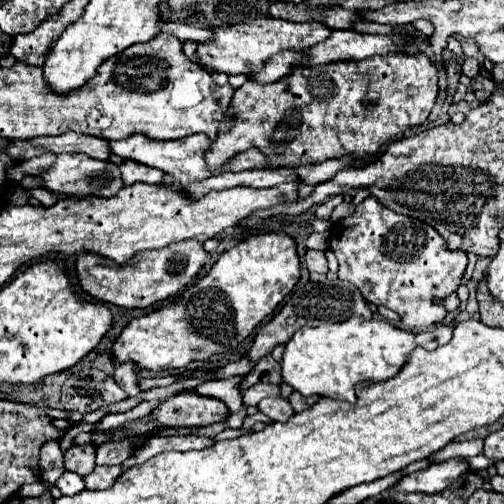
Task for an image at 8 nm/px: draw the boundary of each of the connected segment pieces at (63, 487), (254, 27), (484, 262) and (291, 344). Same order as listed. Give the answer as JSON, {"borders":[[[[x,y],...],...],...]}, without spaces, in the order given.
{"borders":[[[[64,471],[62,477],[56,481],[56,487],[64,493],[64,495],[74,495],[74,493],[80,493],[84,489],[84,479],[78,477],[76,473],[72,471]]],[[[257,17],[247,22],[240,22],[238,25],[222,25],[222,27],[208,27],[208,31],[214,35],[212,41],[196,43],[196,59],[216,71],[226,75],[236,73],[252,73],[262,71],[262,67],[272,59],[274,55],[282,51],[304,51],[324,39],[330,37],[332,29],[328,29],[322,23],[311,21],[307,23],[295,23],[284,19],[272,17]]],[[[478,257],[472,277],[476,284],[478,284],[483,279],[490,262],[490,257]]],[[[352,317],[346,323],[330,323],[320,327],[302,327],[286,343],[282,355],[282,381],[302,395],[322,395],[348,403],[356,403],[354,385],[360,381],[386,381],[404,365],[406,357],[414,347],[421,346],[434,351],[450,341],[448,327],[419,330],[418,333],[398,329],[388,321],[380,319],[358,319]]]]}

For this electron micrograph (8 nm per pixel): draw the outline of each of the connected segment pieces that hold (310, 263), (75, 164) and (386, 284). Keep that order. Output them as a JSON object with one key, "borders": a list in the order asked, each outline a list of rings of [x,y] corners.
{"borders":[[[[306,251],[306,267],[308,271],[318,271],[318,273],[328,273],[328,261],[326,261],[326,253],[324,251]]],[[[86,153],[58,155],[58,161],[40,177],[44,181],[44,187],[50,191],[56,191],[60,197],[86,197],[86,195],[110,197],[110,195],[116,195],[124,187],[122,173],[118,171],[118,165],[114,165],[112,161],[92,159]]],[[[372,195],[356,207],[354,215],[334,223],[330,249],[340,263],[338,277],[356,285],[376,307],[384,305],[396,311],[410,329],[428,329],[446,317],[434,299],[444,299],[460,287],[468,263],[466,253],[450,251],[434,227],[384,207]]]]}

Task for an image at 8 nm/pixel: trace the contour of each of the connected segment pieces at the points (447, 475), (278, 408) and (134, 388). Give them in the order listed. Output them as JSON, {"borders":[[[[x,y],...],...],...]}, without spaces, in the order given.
{"borders":[[[[448,459],[444,463],[430,465],[412,475],[404,475],[404,479],[400,479],[388,491],[390,493],[438,493],[444,491],[464,471],[468,471],[466,459]]],[[[266,397],[258,403],[258,411],[270,417],[272,421],[288,421],[294,415],[294,409],[290,403],[282,397]]],[[[120,363],[114,371],[114,379],[120,383],[120,387],[128,393],[128,397],[138,397],[140,395],[140,369],[134,363]]]]}

